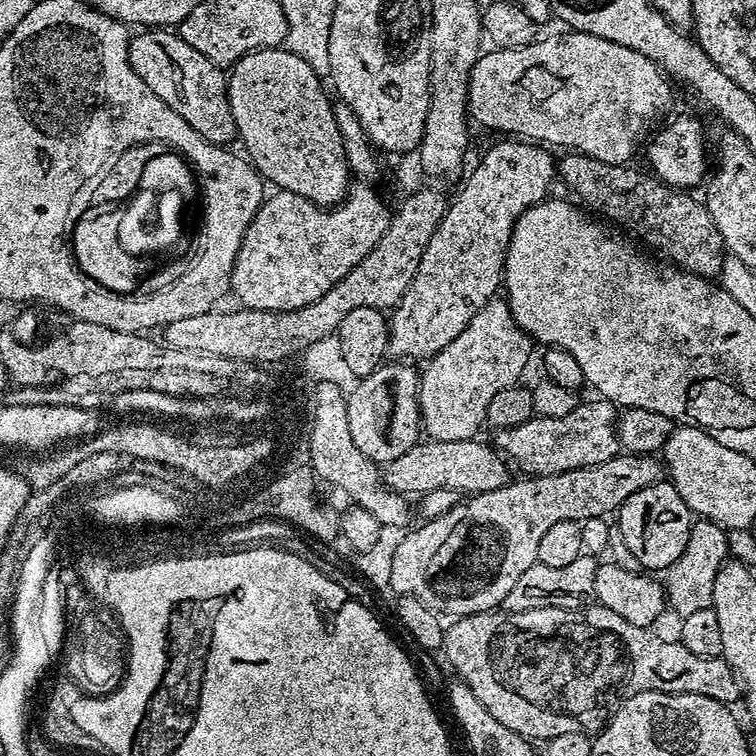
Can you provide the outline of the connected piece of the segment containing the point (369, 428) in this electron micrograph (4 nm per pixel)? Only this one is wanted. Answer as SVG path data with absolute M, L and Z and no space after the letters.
M408 362L381 363L369 376L359 377L356 389L347 393L346 422L350 438L360 453L377 465L394 462L394 458L406 454L421 439L418 372L412 368L415 367Z

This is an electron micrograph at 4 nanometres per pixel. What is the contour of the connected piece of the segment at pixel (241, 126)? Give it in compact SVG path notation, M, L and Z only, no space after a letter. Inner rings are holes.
M284 46L267 48L266 50L258 50L257 52L246 54L237 64L232 65L228 76L228 101L230 102L230 110L234 114L239 143L244 143L245 150L243 149L243 151L246 153L247 159L269 185L276 184L272 186L286 192L302 194L302 198L321 206L335 206L348 195L350 173L346 162L346 154L342 150L342 138L338 134L338 126L334 122L334 114L332 113L333 101L331 99L328 100L328 96L324 93L324 88L320 84L323 84L321 77L316 76L314 70L297 54L288 52L288 49Z

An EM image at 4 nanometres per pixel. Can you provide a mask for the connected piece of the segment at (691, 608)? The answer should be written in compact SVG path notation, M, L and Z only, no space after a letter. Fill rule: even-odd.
M697 519L690 530L690 538L686 538L686 550L678 559L670 565L669 568L663 569L662 583L666 604L669 609L672 608L677 612L677 617L683 618L694 614L697 610L706 610L712 607L712 595L714 594L714 578L718 578L718 570L729 559L728 550L728 532L721 528L714 520Z

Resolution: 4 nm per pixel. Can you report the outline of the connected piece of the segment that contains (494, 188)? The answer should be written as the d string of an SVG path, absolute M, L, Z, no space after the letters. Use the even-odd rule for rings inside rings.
M504 138L501 144L496 144L480 161L476 164L476 169L472 173L467 173L468 181L460 188L460 193L456 196L456 201L449 203L444 210L444 217L440 225L434 230L434 234L430 238L430 242L426 246L426 250L422 254L422 262L418 262L418 274L414 274L414 282L410 282L410 286L406 290L406 294L398 301L396 307L391 309L390 319L388 320L388 350L387 355L392 358L403 358L408 362L427 361L429 358L438 355L446 346L450 346L450 342L454 342L454 338L458 338L458 334L462 334L462 330L466 330L466 326L470 322L470 318L474 318L474 314L478 314L484 309L491 300L501 291L502 281L504 278L504 259L506 258L506 250L512 241L512 231L518 222L518 218L527 208L535 208L542 201L549 199L550 192L548 187L555 181L558 176L558 164L547 147L541 146L536 142L525 142L520 138Z

